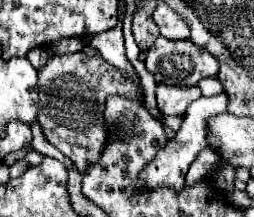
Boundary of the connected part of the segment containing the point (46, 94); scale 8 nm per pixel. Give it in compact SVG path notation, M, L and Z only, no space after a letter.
M84 46L80 52L52 56L46 66L38 70L40 80L40 104L38 122L44 136L54 144L66 158L70 158L80 172L86 170L90 162L98 160L100 150L106 144L104 130L104 102L110 94L120 94L128 98L138 98L136 82L128 80L118 68L110 66L96 48Z

